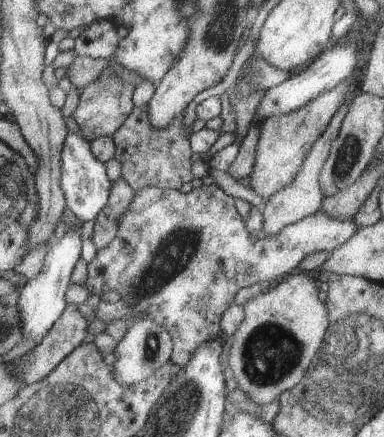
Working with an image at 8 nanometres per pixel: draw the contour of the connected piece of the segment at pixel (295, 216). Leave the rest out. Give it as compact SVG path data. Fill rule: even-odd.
M342 105L342 107L338 109L336 117L331 119L324 133L322 133L310 148L307 159L303 161L300 171L294 178L294 181L284 189L276 192L263 203L260 208L263 215L262 229L267 236L276 235L283 227L292 225L321 209L325 197L321 190L321 185L319 184L320 170L327 160L334 138L339 134L339 129L341 128L341 123L343 122L347 109L348 107L346 105Z

